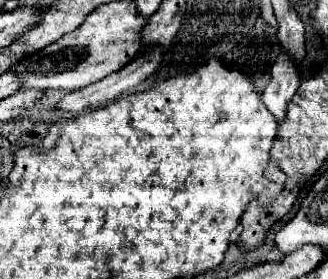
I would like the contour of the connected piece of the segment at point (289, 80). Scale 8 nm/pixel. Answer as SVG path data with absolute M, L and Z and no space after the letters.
M279 54L275 64L271 66L271 80L263 90L263 102L277 118L277 122L283 122L287 102L293 98L299 84L301 84L301 70L297 62L289 62L285 54Z

